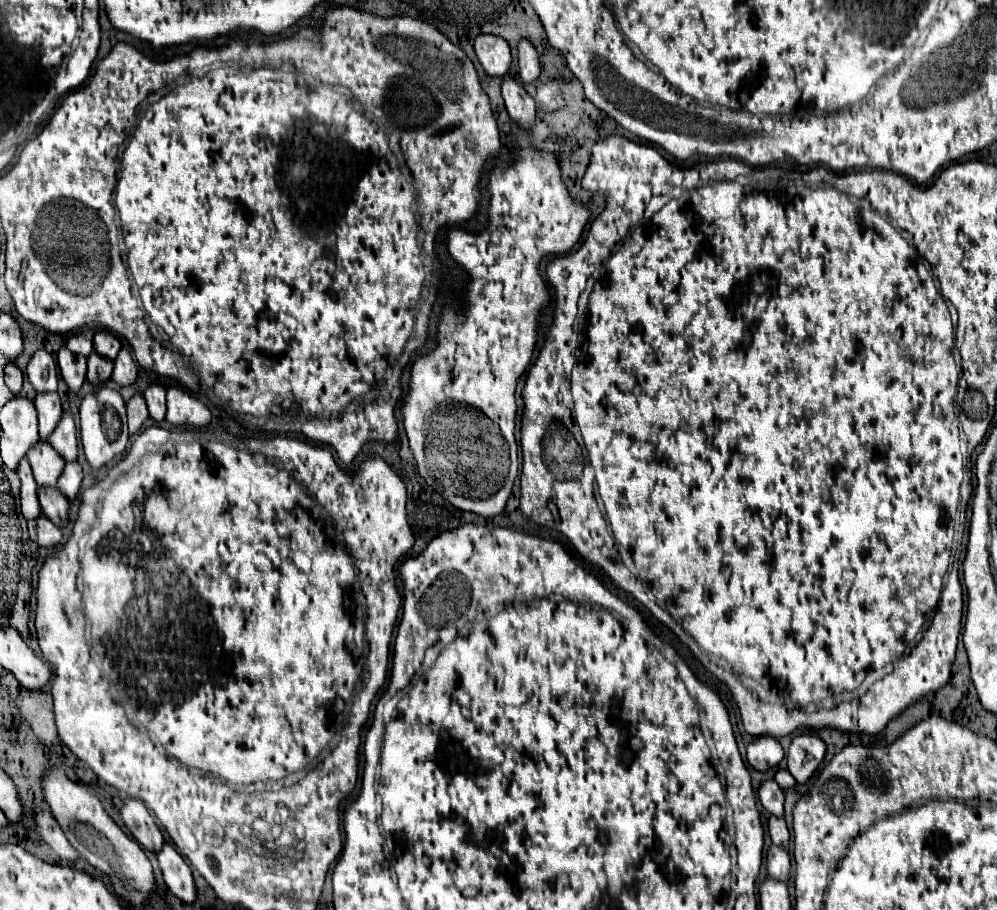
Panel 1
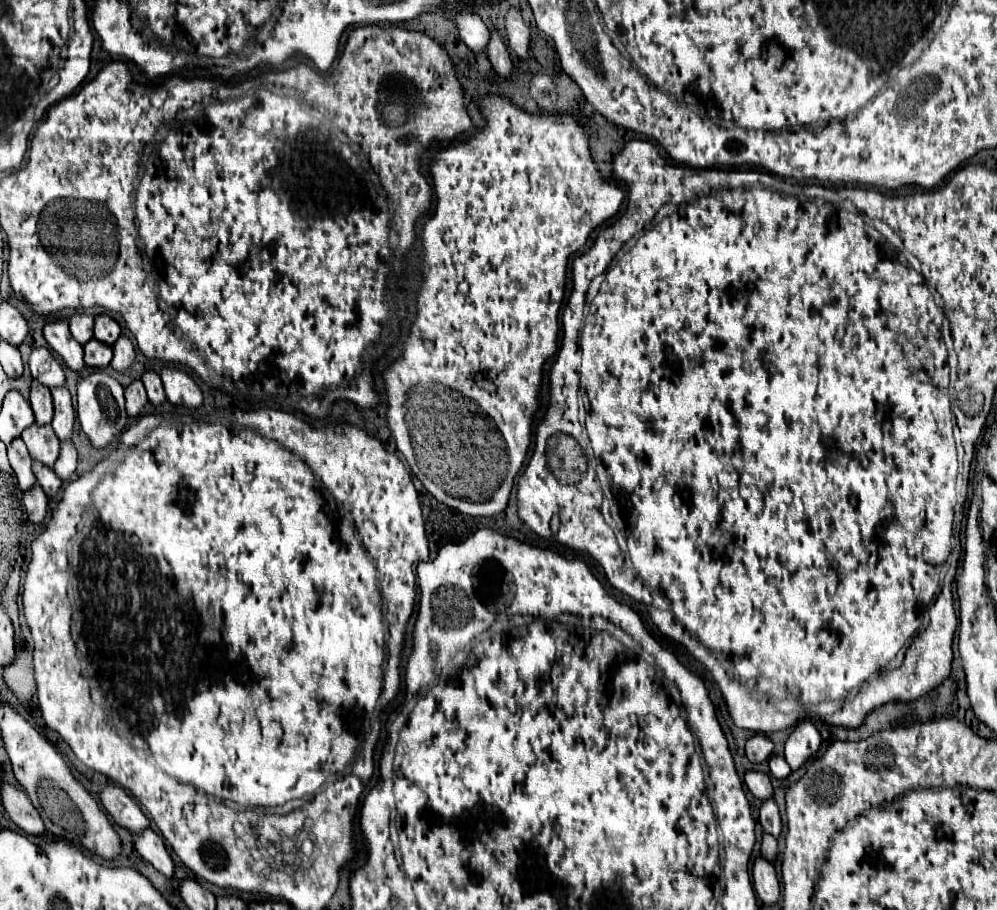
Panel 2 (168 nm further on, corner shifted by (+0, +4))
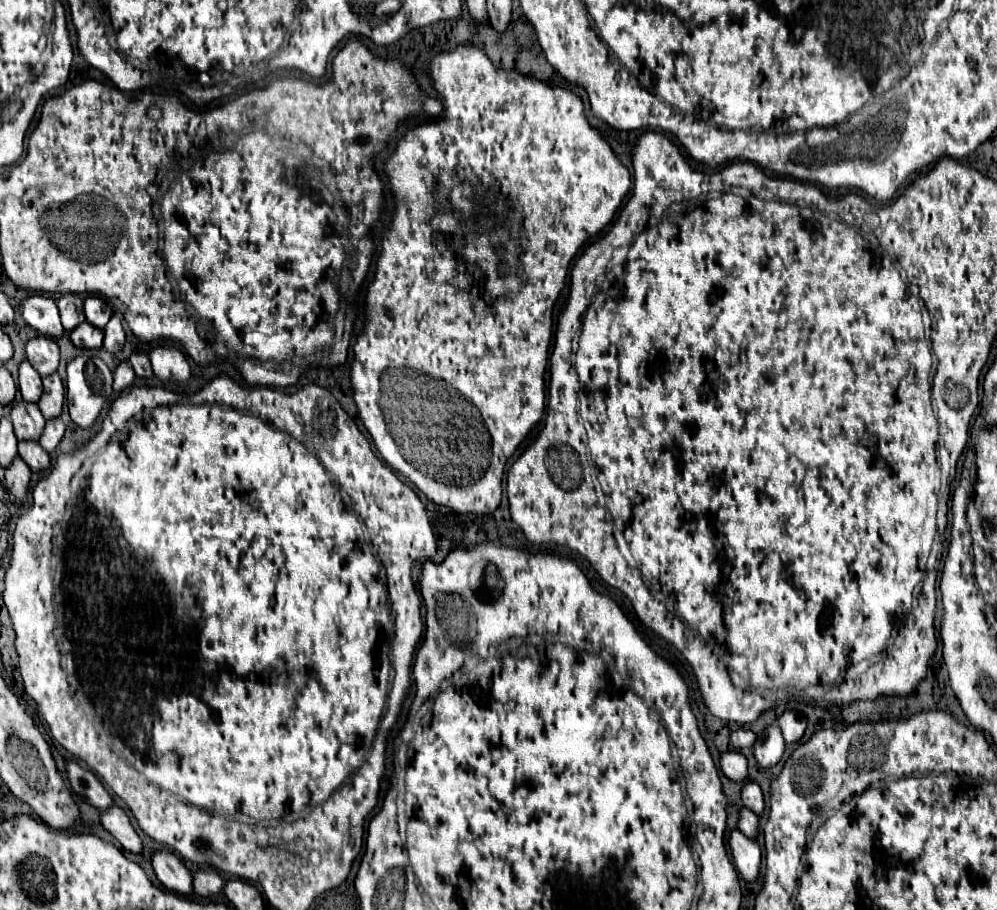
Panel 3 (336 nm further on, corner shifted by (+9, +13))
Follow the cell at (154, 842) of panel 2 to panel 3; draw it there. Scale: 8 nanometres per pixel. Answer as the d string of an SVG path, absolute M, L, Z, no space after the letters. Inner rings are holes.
M110 805L108 809L102 809L100 823L126 851L132 851L132 853L142 851L142 841L138 833L134 831L128 815L118 805Z

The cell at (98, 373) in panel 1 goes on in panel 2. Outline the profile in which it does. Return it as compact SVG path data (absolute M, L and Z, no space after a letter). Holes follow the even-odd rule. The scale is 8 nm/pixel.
M89 340L85 346L85 364L89 368L105 368L111 364L113 348L107 344L101 344L97 340Z

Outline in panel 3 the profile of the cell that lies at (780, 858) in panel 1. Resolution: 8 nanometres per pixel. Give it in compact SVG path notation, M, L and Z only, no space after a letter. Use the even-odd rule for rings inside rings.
M740 807L738 815L740 815L740 819L738 819L738 829L740 829L744 835L748 835L750 839L754 839L754 837L756 837L756 831L758 831L758 815L752 813L752 811L746 809L746 807Z

